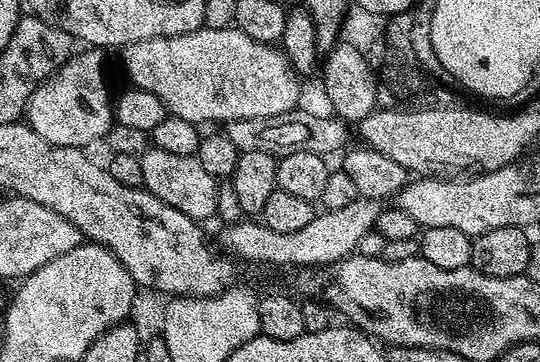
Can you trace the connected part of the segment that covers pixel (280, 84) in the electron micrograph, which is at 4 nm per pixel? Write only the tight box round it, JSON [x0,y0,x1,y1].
[120,25,300,125]

